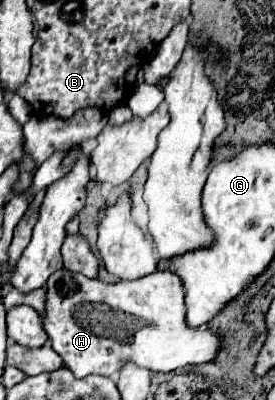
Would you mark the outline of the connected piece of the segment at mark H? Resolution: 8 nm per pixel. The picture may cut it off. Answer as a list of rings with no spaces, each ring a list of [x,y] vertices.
[[[60,269],[50,275],[46,283],[46,301],[44,301],[42,327],[50,337],[52,349],[64,359],[64,365],[76,375],[114,375],[120,371],[122,361],[132,359],[136,365],[152,371],[176,371],[186,365],[214,363],[222,337],[214,331],[188,327],[186,325],[186,305],[184,305],[184,283],[172,271],[158,269],[148,277],[134,281],[120,281],[106,285],[98,279],[88,279],[82,273],[72,273]]]

